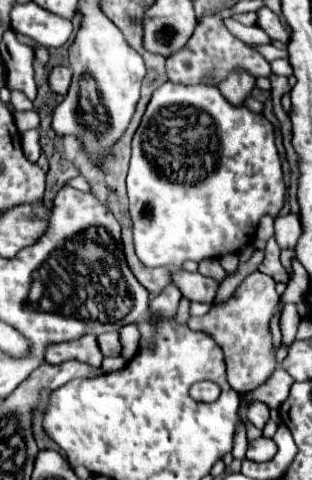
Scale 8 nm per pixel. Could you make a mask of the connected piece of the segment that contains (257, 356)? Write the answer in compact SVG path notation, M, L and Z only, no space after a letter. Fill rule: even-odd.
M255 270L245 276L229 300L213 304L205 316L191 316L187 322L189 328L203 330L213 336L217 344L221 344L227 362L227 382L239 394L253 392L277 370L273 336L269 332L269 322L275 314L277 302L279 296L275 292L273 278Z

